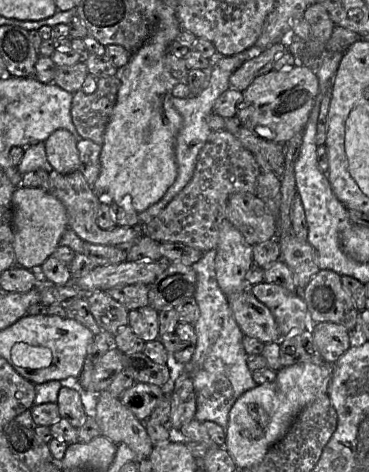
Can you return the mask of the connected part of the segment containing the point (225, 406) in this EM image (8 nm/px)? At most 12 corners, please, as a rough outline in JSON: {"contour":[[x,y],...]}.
{"contour":[[216,249],[193,265],[195,419],[226,429],[257,386],[218,285]]}

